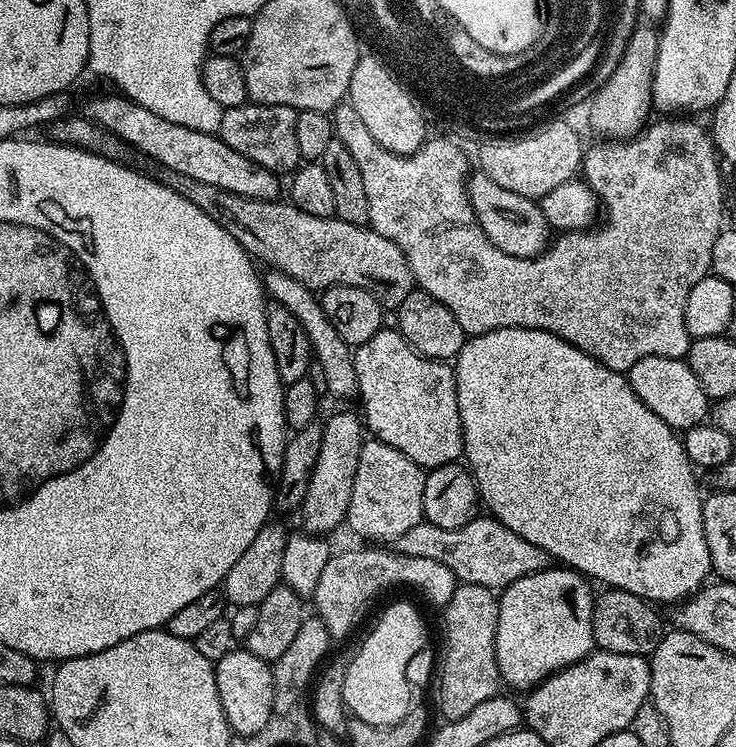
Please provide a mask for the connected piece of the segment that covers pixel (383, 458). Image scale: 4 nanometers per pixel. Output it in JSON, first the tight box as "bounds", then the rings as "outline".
{"bounds":[347,438,425,542],"outline":[[[372,438],[362,446],[362,454],[358,458],[358,474],[354,474],[354,494],[350,494],[350,510],[348,511],[347,527],[352,527],[368,542],[395,542],[399,536],[406,534],[414,526],[424,520],[422,506],[422,490],[424,489],[425,469],[420,468],[402,450],[394,450],[394,446],[386,446],[386,442]]]}

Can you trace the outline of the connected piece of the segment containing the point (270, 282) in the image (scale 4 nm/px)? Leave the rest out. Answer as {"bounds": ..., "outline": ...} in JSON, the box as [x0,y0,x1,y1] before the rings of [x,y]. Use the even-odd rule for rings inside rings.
{"bounds":[262,270,360,400],"outline":[[[268,270],[263,273],[262,283],[264,291],[275,303],[286,306],[298,322],[302,322],[302,330],[306,330],[306,338],[310,338],[312,354],[316,361],[322,366],[326,377],[327,395],[337,396],[344,400],[347,396],[355,397],[360,391],[358,386],[358,374],[354,370],[354,348],[346,343],[342,334],[334,330],[330,318],[326,318],[326,310],[322,310],[320,296],[313,289],[308,288],[298,278],[287,276],[284,272]]]}

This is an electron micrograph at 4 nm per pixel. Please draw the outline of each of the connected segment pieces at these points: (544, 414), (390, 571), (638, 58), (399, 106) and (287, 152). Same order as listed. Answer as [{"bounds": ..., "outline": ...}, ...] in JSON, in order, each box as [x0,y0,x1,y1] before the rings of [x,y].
[{"bounds":[454,328,713,606],"outline":[[[503,328],[465,339],[460,355],[454,361],[454,371],[466,464],[476,480],[483,507],[488,507],[485,509],[495,519],[514,530],[514,534],[522,534],[526,542],[534,542],[534,546],[546,550],[553,561],[593,581],[601,580],[608,588],[621,588],[656,606],[675,606],[705,587],[713,571],[710,546],[706,544],[702,522],[702,491],[696,485],[697,469],[690,462],[677,429],[666,426],[666,422],[662,422],[662,418],[658,418],[658,414],[654,414],[654,410],[634,394],[625,373],[610,370],[570,342],[533,328]]]},{"bounds":[310,546,458,638],"outline":[[[364,546],[368,548],[352,548],[349,552],[337,551],[326,562],[326,570],[322,570],[322,578],[318,578],[318,586],[310,597],[316,603],[315,615],[319,616],[326,630],[333,638],[344,636],[360,620],[360,611],[372,600],[375,592],[388,588],[391,584],[413,584],[421,588],[437,606],[450,602],[458,583],[456,576],[442,562],[434,562],[434,558],[414,558],[401,556],[395,551],[383,552],[380,546]]]},{"bounds":[590,22,660,138],"outline":[[[652,22],[637,23],[630,34],[630,42],[626,42],[626,54],[622,54],[622,62],[618,62],[618,70],[610,74],[610,82],[602,91],[596,92],[591,101],[590,120],[596,128],[606,128],[610,138],[631,138],[645,127],[648,115],[653,115],[652,79],[658,58],[660,33]]]},{"bounds":[346,56,424,156],"outline":[[[360,56],[358,66],[354,66],[346,100],[354,106],[354,110],[358,110],[358,118],[362,118],[366,130],[370,130],[378,146],[399,156],[412,156],[424,144],[420,117],[412,104],[409,104],[408,97],[404,96],[404,92],[388,79],[384,69],[370,57]]]},{"bounds":[218,102,301,174],"outline":[[[255,102],[226,108],[218,116],[218,135],[221,140],[226,142],[226,146],[230,146],[234,150],[238,150],[238,154],[250,158],[250,162],[258,162],[258,166],[277,174],[288,174],[301,163],[298,138],[295,137],[294,132],[296,113],[297,109],[294,108],[278,106],[277,104],[257,104]]]}]

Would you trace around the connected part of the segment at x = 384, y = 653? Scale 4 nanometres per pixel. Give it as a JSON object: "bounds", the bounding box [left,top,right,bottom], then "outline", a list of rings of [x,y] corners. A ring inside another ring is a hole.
{"bounds":[344,600,428,728],"outline":[[[400,600],[380,616],[372,633],[355,649],[345,674],[344,706],[355,719],[379,728],[393,728],[414,706],[408,685],[408,667],[424,648],[428,632],[424,620],[412,604]]]}

